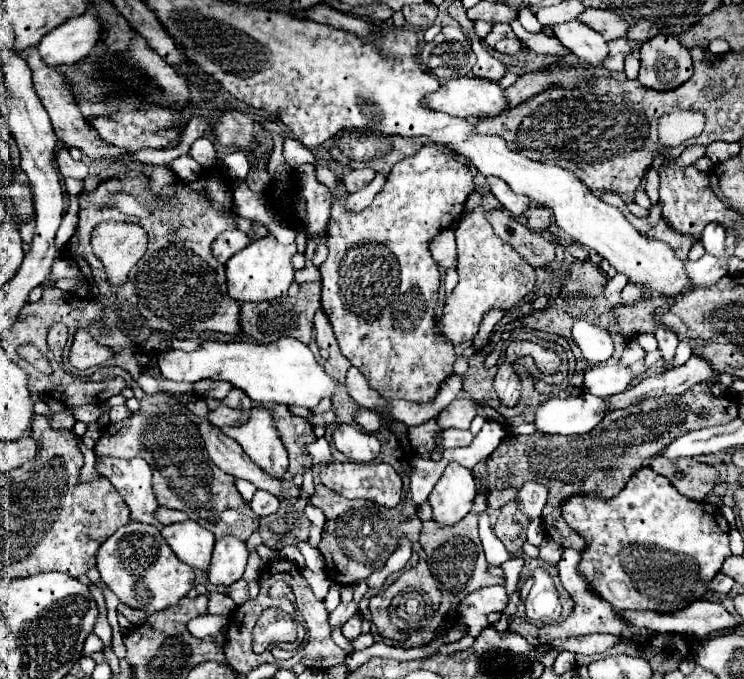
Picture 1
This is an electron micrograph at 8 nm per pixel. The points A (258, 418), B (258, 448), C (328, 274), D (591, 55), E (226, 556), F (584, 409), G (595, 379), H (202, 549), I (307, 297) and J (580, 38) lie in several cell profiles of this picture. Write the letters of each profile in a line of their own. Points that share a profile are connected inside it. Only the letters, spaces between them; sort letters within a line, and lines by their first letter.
A B
C
D J
E
F
G
H
I

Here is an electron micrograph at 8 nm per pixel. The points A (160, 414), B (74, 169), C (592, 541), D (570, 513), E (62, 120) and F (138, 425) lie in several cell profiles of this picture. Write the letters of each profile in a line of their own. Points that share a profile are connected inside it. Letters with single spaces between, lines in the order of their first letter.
A F
B
C D
E

